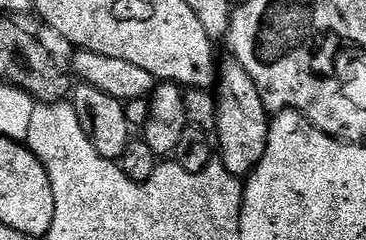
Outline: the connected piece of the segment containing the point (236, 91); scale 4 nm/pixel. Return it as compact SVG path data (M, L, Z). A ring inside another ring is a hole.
M229 61L230 63L226 63L223 65L221 64L220 70L217 72L216 75L216 98L218 101L218 126L216 128L216 136L218 135L218 143L216 139L216 147L219 151L222 150L222 155L220 155L220 162L222 162L225 167L228 169L228 173L232 173L233 175L239 177L245 177L250 174L251 171L254 170L254 166L258 164L260 161L260 157L264 155L264 149L266 148L266 141L268 139L268 129L270 128L270 119L268 118L268 112L266 106L264 105L264 101L260 97L260 93L256 89L256 85L252 81L252 77L250 74L242 68L241 65L237 61Z

